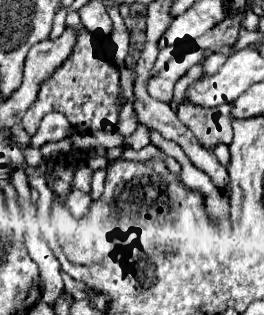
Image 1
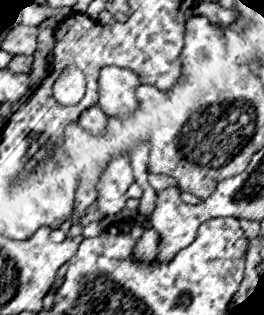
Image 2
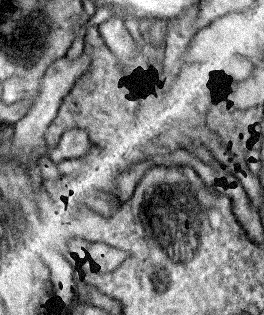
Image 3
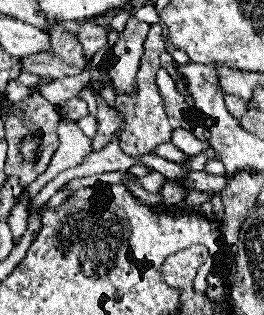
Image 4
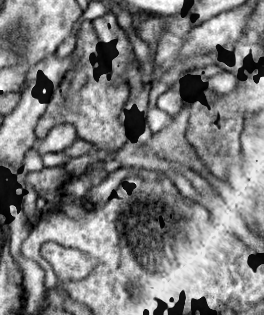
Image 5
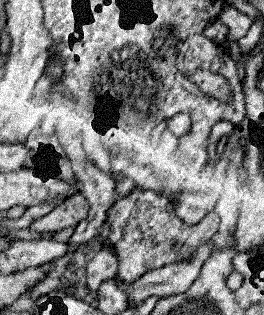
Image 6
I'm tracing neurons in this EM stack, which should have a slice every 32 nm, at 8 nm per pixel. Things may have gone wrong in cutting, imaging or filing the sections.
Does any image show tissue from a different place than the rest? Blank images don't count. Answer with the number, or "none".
2

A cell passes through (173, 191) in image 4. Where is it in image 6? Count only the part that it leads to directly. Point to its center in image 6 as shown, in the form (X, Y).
(168, 142)

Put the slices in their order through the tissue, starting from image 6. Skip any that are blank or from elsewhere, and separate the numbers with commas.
6, 1, 3, 5, 4

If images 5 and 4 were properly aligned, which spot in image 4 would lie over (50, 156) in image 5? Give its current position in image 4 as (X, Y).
(196, 160)

